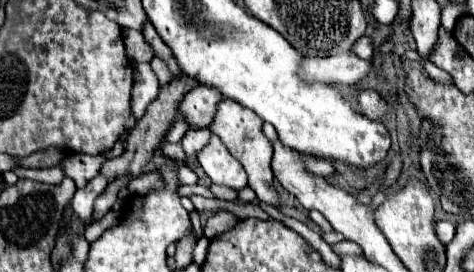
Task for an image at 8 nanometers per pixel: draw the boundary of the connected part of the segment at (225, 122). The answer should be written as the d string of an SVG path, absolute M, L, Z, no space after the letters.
M222 99L218 105L218 111L216 111L216 117L210 125L210 131L216 133L222 139L222 143L226 145L226 149L242 163L242 167L248 173L248 187L254 189L258 199L272 207L282 207L282 201L278 199L278 193L272 185L272 181L274 181L274 175L270 169L272 143L262 133L262 119L256 113L252 113L250 109L244 109L242 105L238 105L236 101Z

